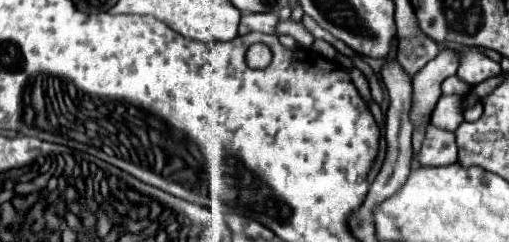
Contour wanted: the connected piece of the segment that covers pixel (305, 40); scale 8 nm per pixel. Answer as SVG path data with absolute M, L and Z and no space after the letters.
M287 20L287 22L279 22L277 24L277 34L289 34L293 36L303 48L311 48L313 44L313 36L303 28L301 22L293 22L293 20Z

